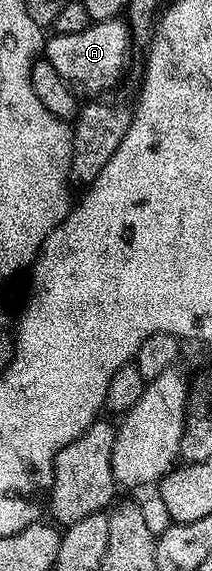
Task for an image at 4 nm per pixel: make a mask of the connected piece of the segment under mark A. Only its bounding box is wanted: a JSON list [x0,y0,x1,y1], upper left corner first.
[44,18,131,94]

